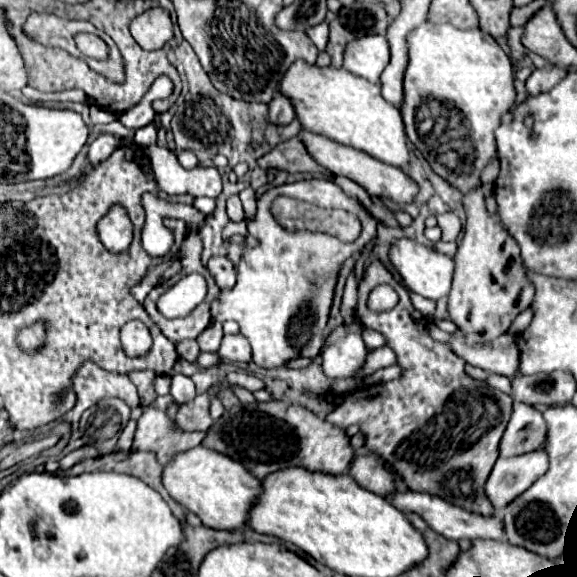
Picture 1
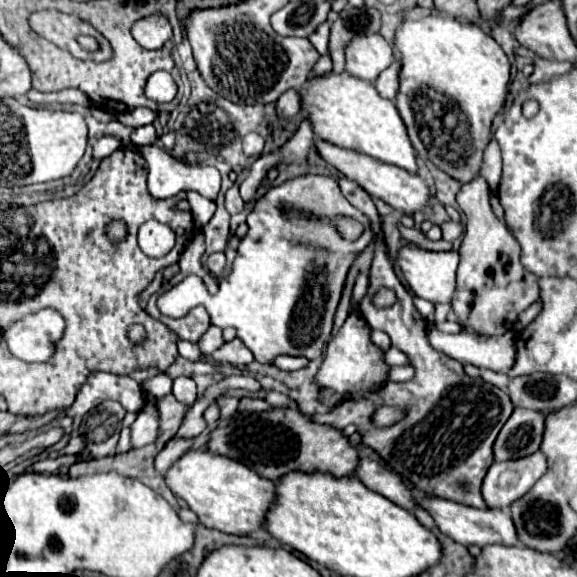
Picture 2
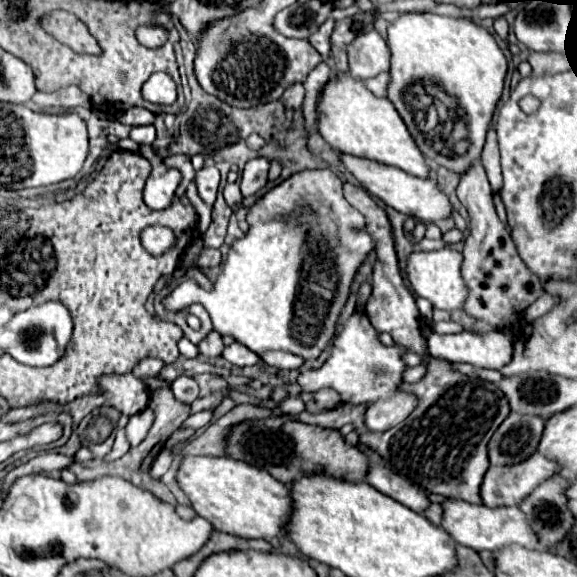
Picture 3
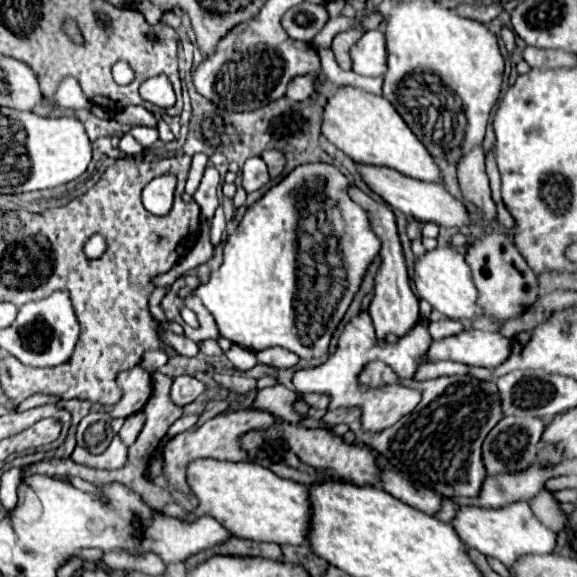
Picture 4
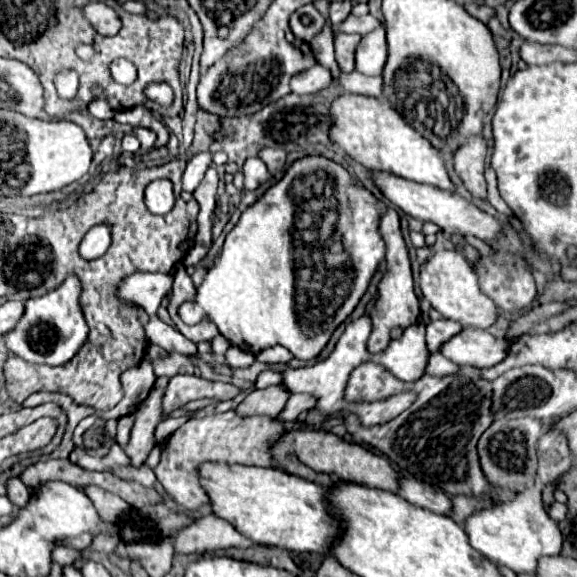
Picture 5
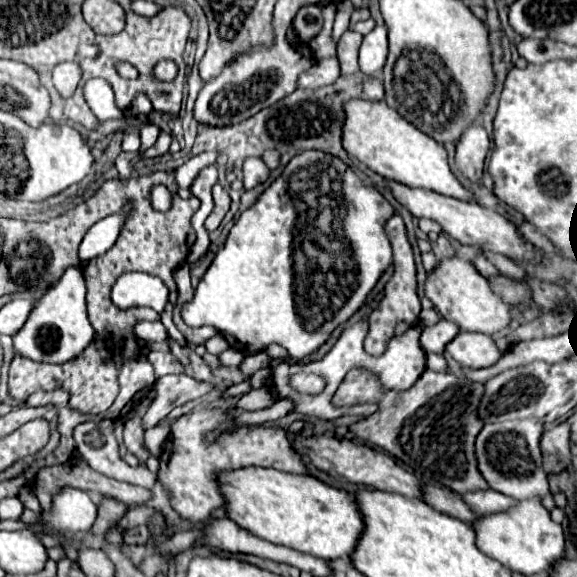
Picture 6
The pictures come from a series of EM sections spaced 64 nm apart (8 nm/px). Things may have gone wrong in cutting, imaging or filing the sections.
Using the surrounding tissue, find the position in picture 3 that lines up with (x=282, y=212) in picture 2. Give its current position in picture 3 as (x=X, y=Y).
(x=282, y=212)

